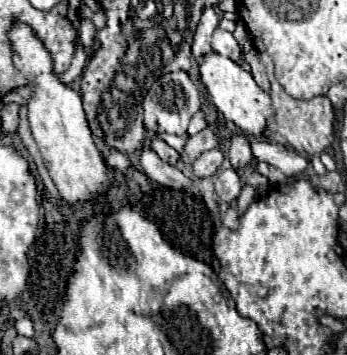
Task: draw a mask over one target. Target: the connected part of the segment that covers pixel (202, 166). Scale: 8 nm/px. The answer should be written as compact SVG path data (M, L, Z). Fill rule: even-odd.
M219 148L203 152L193 164L193 174L197 178L209 178L209 176L213 176L217 172L221 162L223 162L223 152Z

